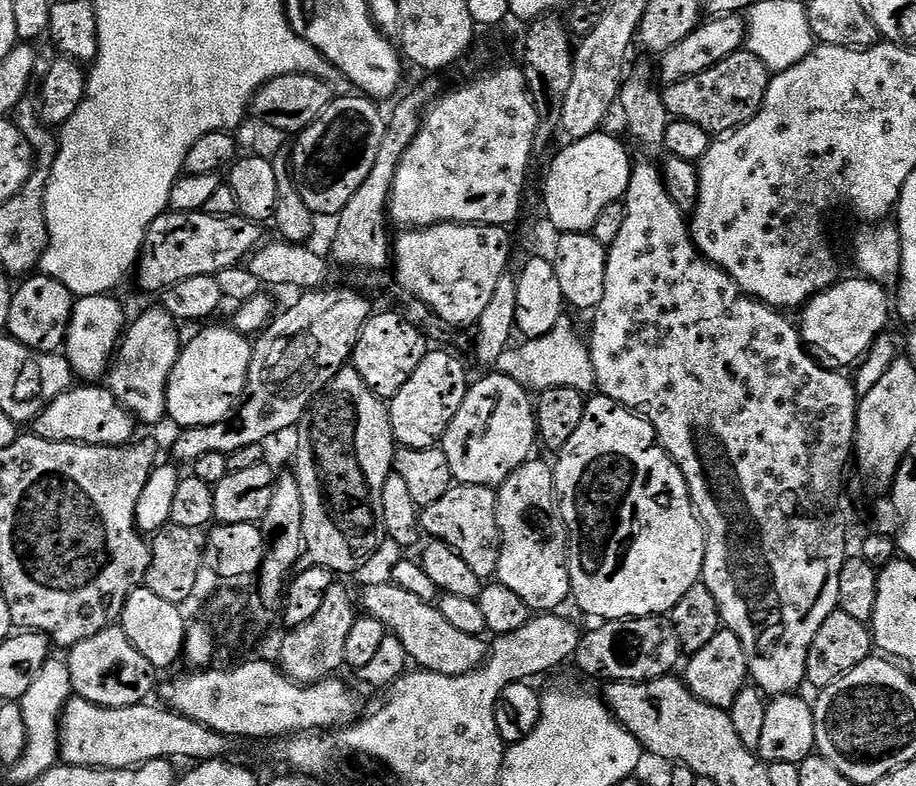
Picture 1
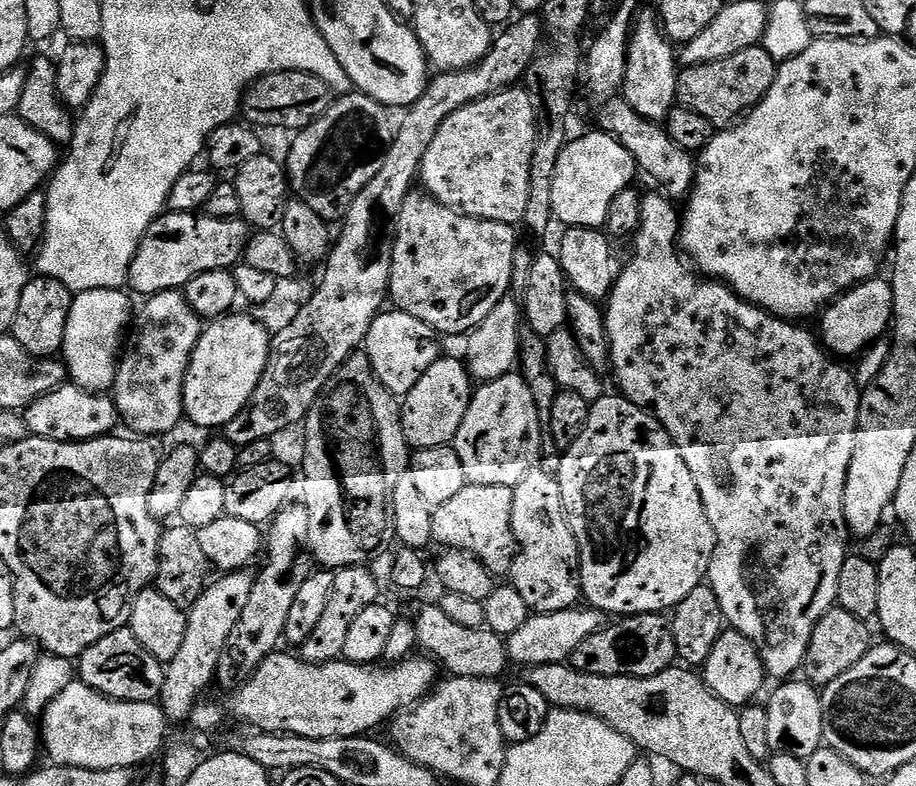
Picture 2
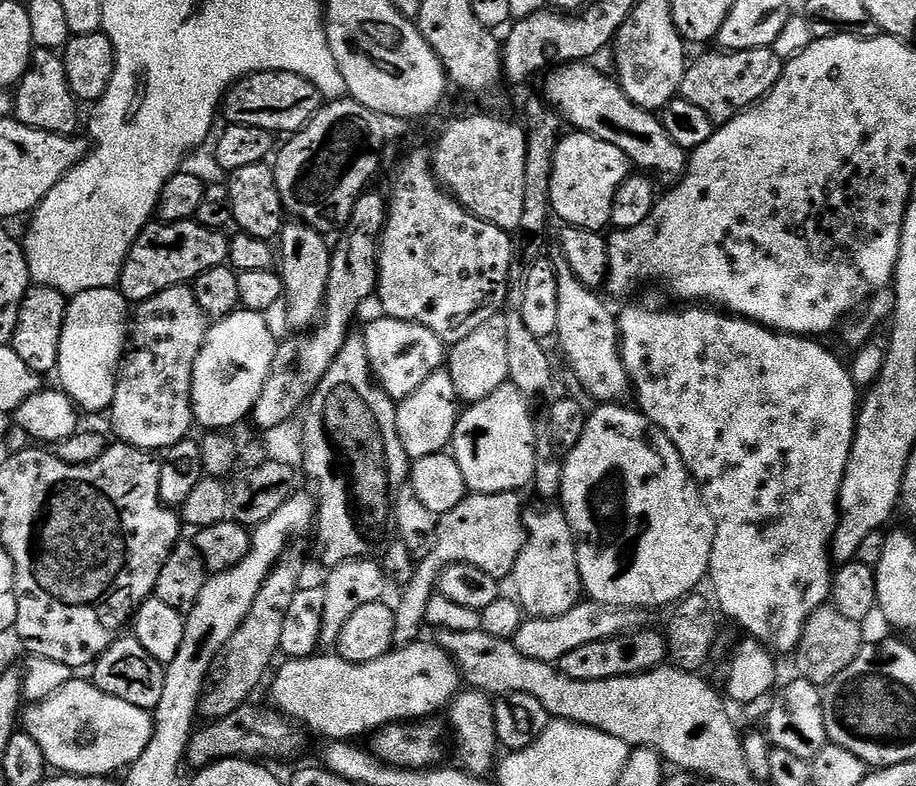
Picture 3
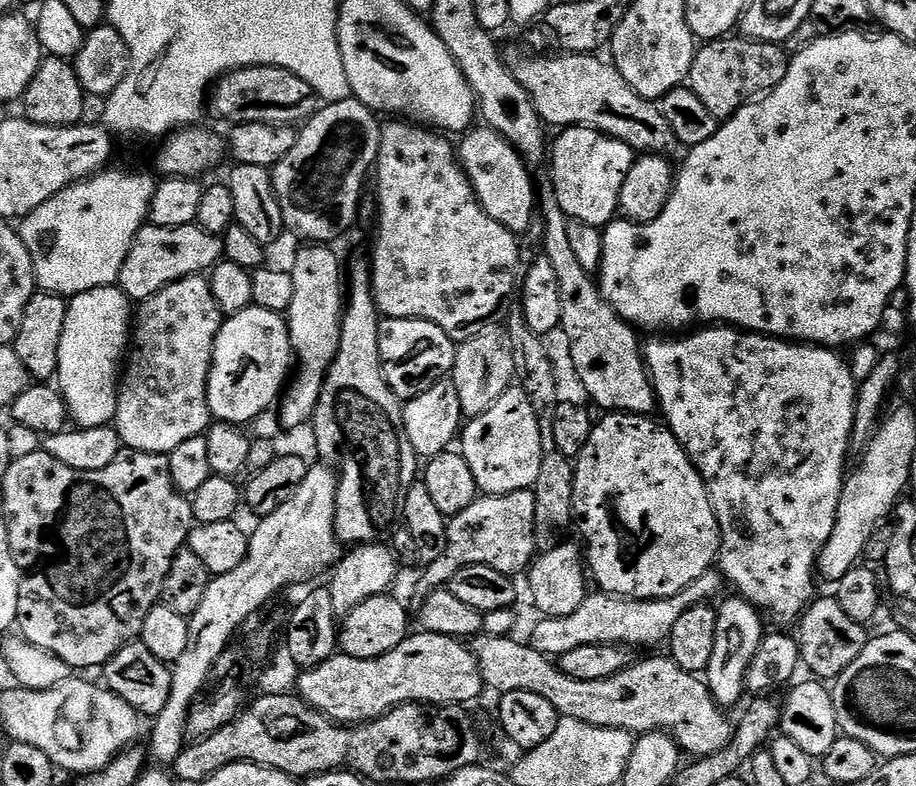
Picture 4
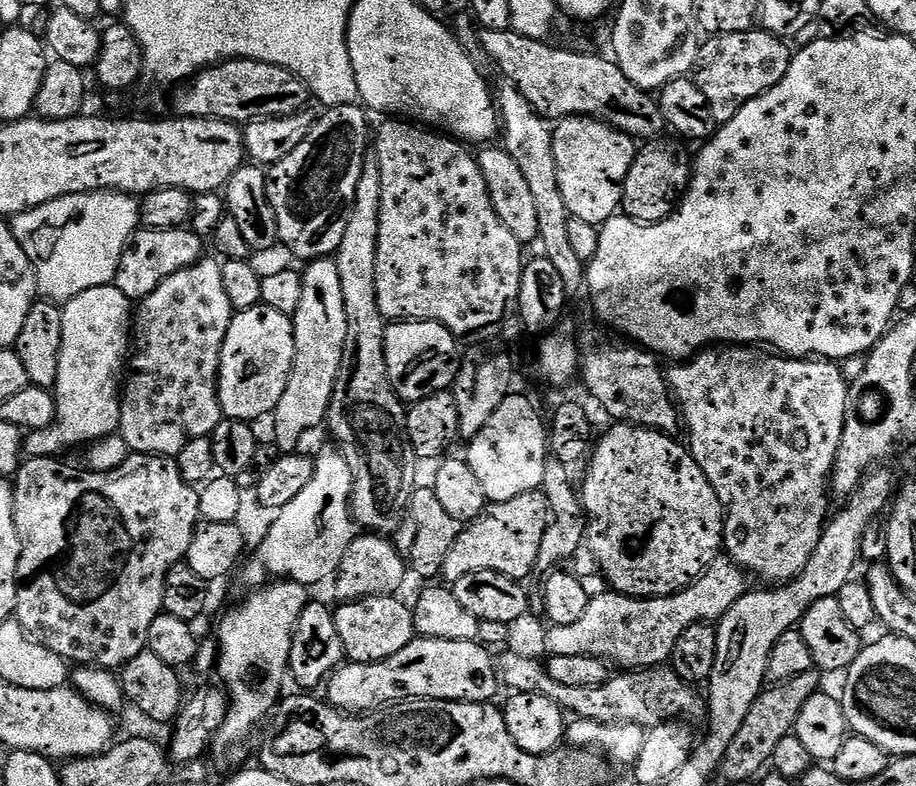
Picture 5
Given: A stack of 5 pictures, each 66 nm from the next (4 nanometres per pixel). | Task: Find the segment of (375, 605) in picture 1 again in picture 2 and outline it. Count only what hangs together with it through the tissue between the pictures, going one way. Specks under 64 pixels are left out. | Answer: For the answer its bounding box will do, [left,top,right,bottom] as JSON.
[414,606,509,680]

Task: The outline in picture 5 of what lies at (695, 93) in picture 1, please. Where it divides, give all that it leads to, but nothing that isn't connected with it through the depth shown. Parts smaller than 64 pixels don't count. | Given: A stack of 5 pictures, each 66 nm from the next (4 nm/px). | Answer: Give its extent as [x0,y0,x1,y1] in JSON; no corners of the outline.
[690,30,794,125]

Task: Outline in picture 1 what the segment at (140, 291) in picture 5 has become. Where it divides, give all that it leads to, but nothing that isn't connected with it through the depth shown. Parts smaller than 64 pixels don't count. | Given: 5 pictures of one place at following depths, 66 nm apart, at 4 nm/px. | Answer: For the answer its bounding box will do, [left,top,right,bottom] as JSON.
[135,212,261,293]

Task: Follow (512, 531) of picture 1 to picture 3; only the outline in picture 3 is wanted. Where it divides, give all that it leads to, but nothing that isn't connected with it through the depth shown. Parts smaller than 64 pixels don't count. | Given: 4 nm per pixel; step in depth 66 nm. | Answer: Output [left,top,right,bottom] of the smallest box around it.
[510,508,582,618]

